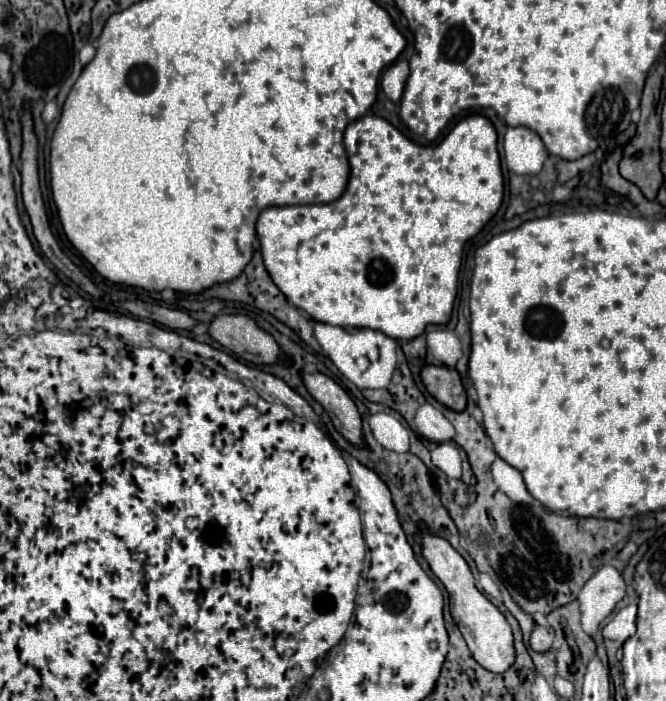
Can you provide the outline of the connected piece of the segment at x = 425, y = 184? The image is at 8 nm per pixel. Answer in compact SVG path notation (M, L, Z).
M362 116L348 124L344 132L344 146L350 160L350 180L344 194L328 204L310 204L310 206L270 206L266 208L256 222L256 236L260 240L260 252L264 266L278 286L278 290L290 300L296 308L310 314L316 322L348 328L372 328L394 340L412 340L424 332L428 324L446 324L452 314L454 298L458 288L458 270L462 260L464 242L482 230L482 226L498 212L504 198L504 178L498 156L498 136L492 122L484 116L468 116L460 120L450 134L436 146L420 146L402 136L390 122L378 116Z

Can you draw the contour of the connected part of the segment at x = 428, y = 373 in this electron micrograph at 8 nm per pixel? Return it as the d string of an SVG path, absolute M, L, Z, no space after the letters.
M426 364L420 372L420 378L426 390L446 408L456 410L456 412L466 408L466 392L454 368Z

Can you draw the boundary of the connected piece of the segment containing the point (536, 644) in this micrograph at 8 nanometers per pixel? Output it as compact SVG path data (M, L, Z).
M536 626L530 638L530 648L534 652L548 652L554 642L554 630L548 630L544 626Z

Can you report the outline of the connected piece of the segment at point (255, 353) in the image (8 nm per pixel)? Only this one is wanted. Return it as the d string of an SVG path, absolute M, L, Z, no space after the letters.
M222 314L210 322L208 334L224 348L252 364L278 362L278 344L274 338L242 314Z

